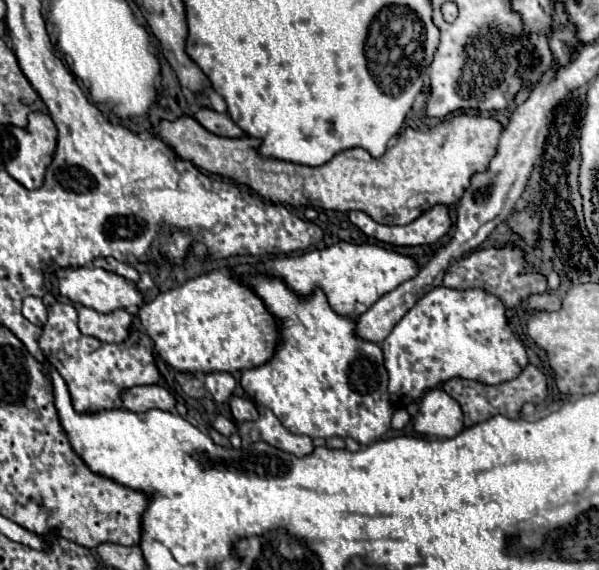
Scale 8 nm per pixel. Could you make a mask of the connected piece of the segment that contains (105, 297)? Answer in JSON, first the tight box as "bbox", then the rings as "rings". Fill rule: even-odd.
{"bbox":[52,267,142,313],"rings":[[[62,267],[56,269],[52,275],[56,279],[60,295],[68,297],[74,303],[82,303],[84,307],[92,307],[100,313],[110,313],[120,307],[122,309],[138,307],[142,303],[142,293],[132,283],[128,283],[124,277],[116,273],[108,273],[98,267]]]}

